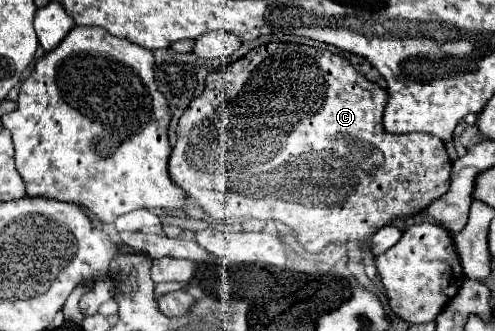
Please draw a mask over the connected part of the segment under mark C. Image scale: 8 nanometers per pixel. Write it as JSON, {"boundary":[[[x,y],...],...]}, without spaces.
{"boundary":[[[269,43],[255,47],[239,61],[229,63],[227,67],[213,71],[207,75],[207,85],[195,101],[183,111],[179,123],[177,123],[177,143],[169,157],[169,177],[175,181],[175,185],[181,185],[181,189],[187,193],[189,199],[197,207],[201,207],[209,217],[217,221],[235,219],[235,217],[255,217],[255,219],[277,219],[287,223],[295,233],[299,243],[309,251],[317,253],[327,243],[347,243],[347,241],[361,241],[369,233],[377,231],[379,227],[387,225],[397,215],[415,215],[421,209],[425,209],[433,199],[441,197],[449,189],[449,171],[451,171],[451,159],[445,151],[445,145],[439,137],[427,135],[427,133],[405,133],[395,135],[387,133],[383,129],[383,113],[389,101],[389,93],[379,87],[377,83],[367,81],[361,73],[355,71],[355,67],[341,55],[335,55],[327,49],[317,49],[309,45],[297,45],[297,43]]]}

